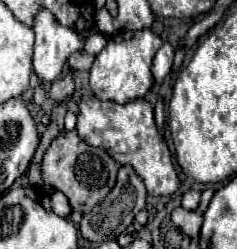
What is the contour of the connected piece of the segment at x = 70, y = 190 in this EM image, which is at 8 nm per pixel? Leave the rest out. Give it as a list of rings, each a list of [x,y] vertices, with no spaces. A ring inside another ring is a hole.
[[[62,129],[46,149],[42,161],[42,179],[48,185],[62,191],[70,199],[72,209],[82,213],[94,209],[108,195],[108,191],[116,183],[116,171],[118,171],[118,163],[104,149],[92,147],[86,141],[82,141],[76,129],[72,131]]]

